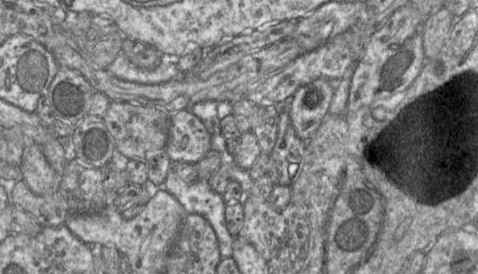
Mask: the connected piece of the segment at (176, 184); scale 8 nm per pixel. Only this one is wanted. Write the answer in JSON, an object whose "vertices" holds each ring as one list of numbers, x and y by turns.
{"vertices":[[173,167,167,174,163,188,182,204,187,214,202,215,215,231,221,258,232,257,233,241,236,237,229,233,226,226,226,203,223,196,212,190,206,180,197,180,192,184,185,183]]}

